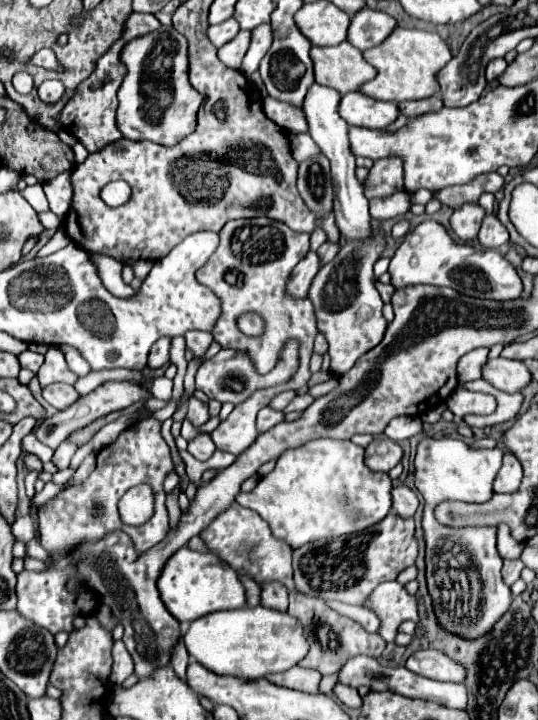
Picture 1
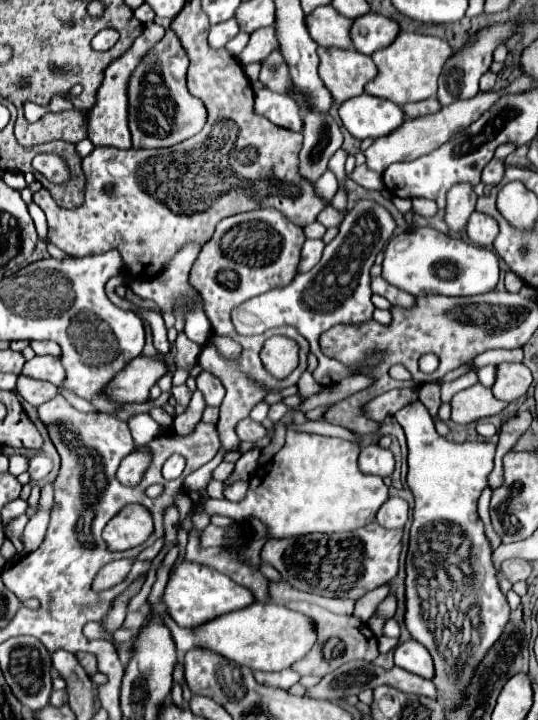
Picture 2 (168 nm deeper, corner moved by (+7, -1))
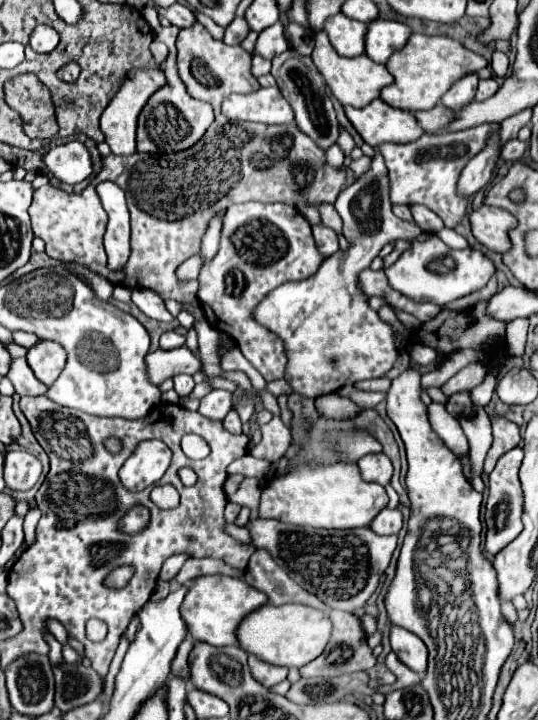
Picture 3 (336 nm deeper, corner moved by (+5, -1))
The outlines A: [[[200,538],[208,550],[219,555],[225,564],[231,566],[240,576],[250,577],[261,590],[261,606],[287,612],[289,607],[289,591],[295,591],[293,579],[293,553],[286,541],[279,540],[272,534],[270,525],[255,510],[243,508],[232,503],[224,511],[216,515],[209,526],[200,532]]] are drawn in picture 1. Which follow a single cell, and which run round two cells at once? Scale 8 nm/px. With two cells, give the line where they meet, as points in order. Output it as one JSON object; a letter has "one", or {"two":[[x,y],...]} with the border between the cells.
{"A":{"two":[[259,585],[269,581],[279,581],[288,591]]}}

